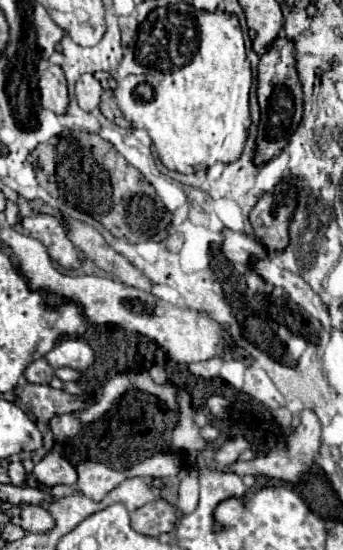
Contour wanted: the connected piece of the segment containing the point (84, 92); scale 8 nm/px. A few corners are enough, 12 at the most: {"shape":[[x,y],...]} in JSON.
{"shape":[[82,74],[74,90],[82,110],[100,106],[102,86],[92,74]]}

